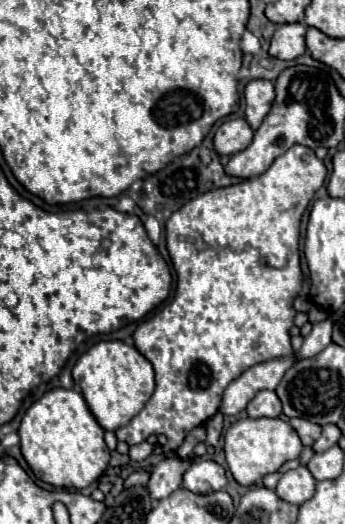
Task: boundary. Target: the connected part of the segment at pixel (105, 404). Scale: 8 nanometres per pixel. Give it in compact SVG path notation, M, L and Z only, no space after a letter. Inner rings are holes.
M104 340L94 344L72 368L72 378L82 388L92 414L104 430L126 426L144 408L154 392L152 364L134 346L122 340Z

